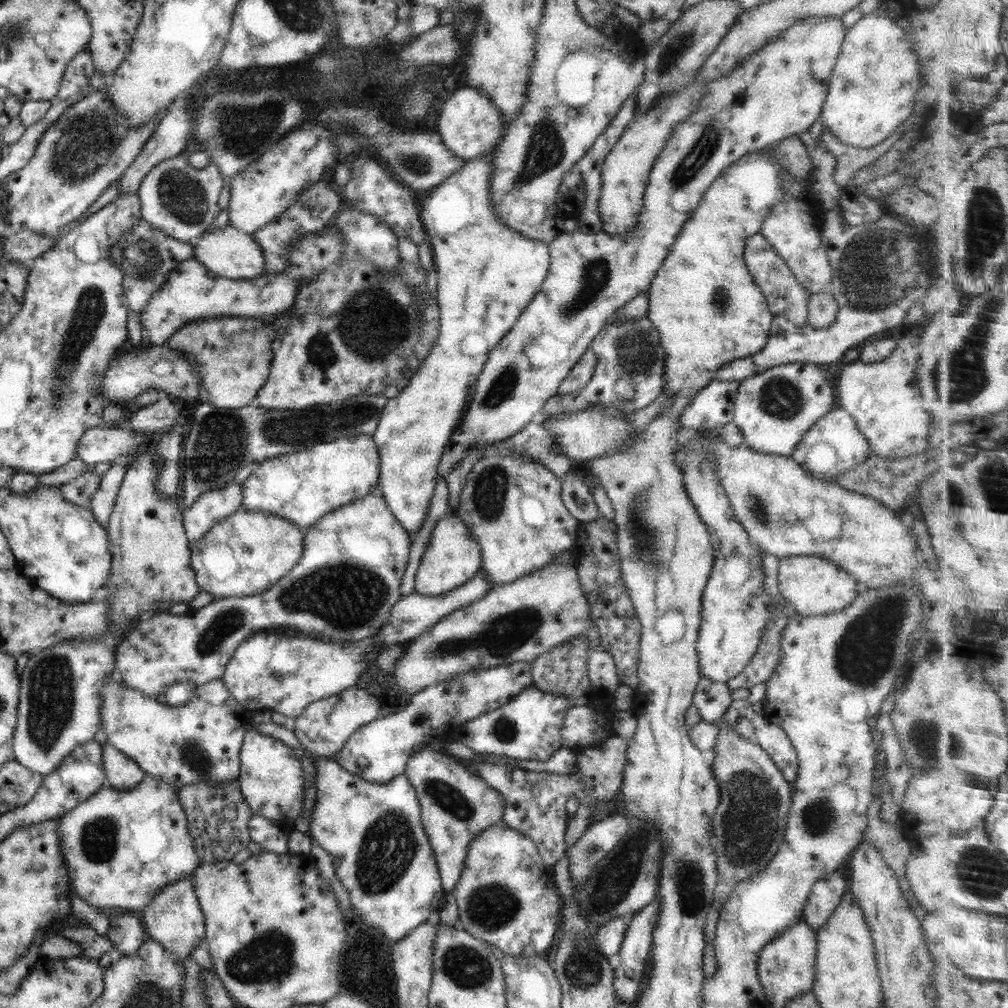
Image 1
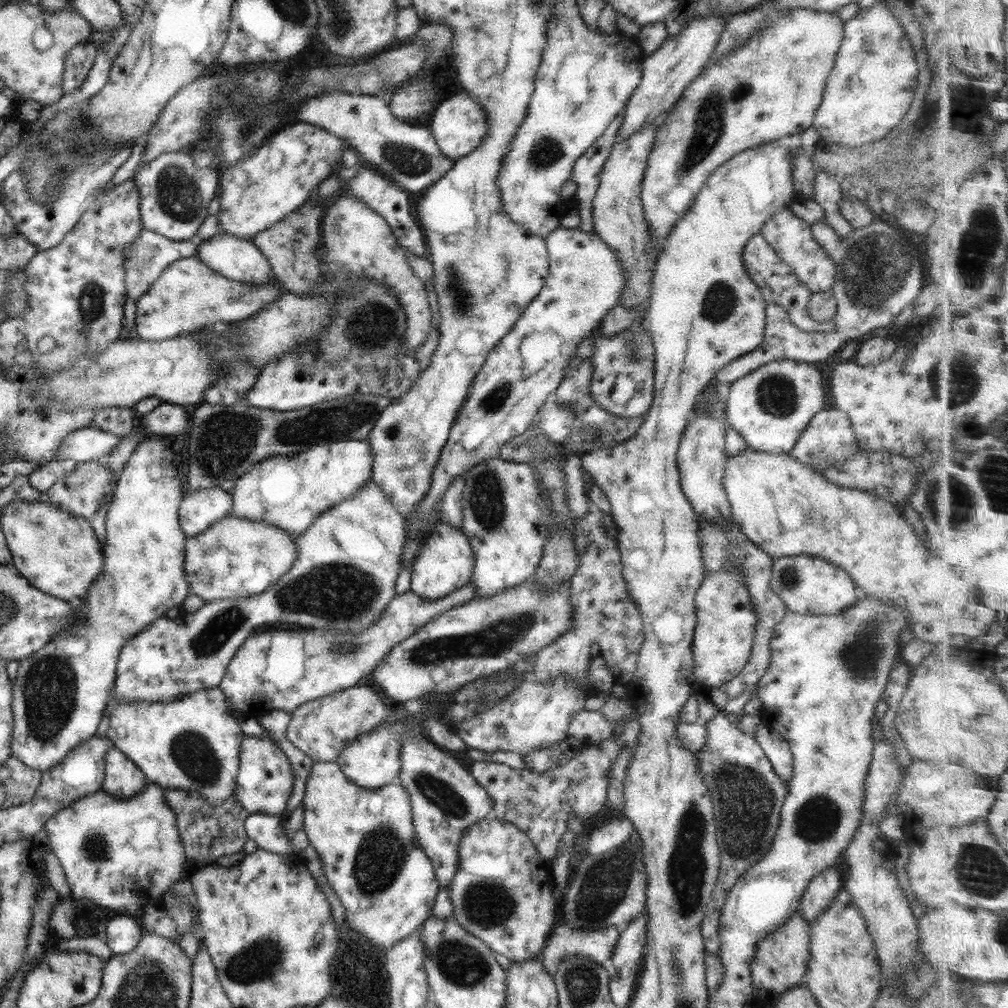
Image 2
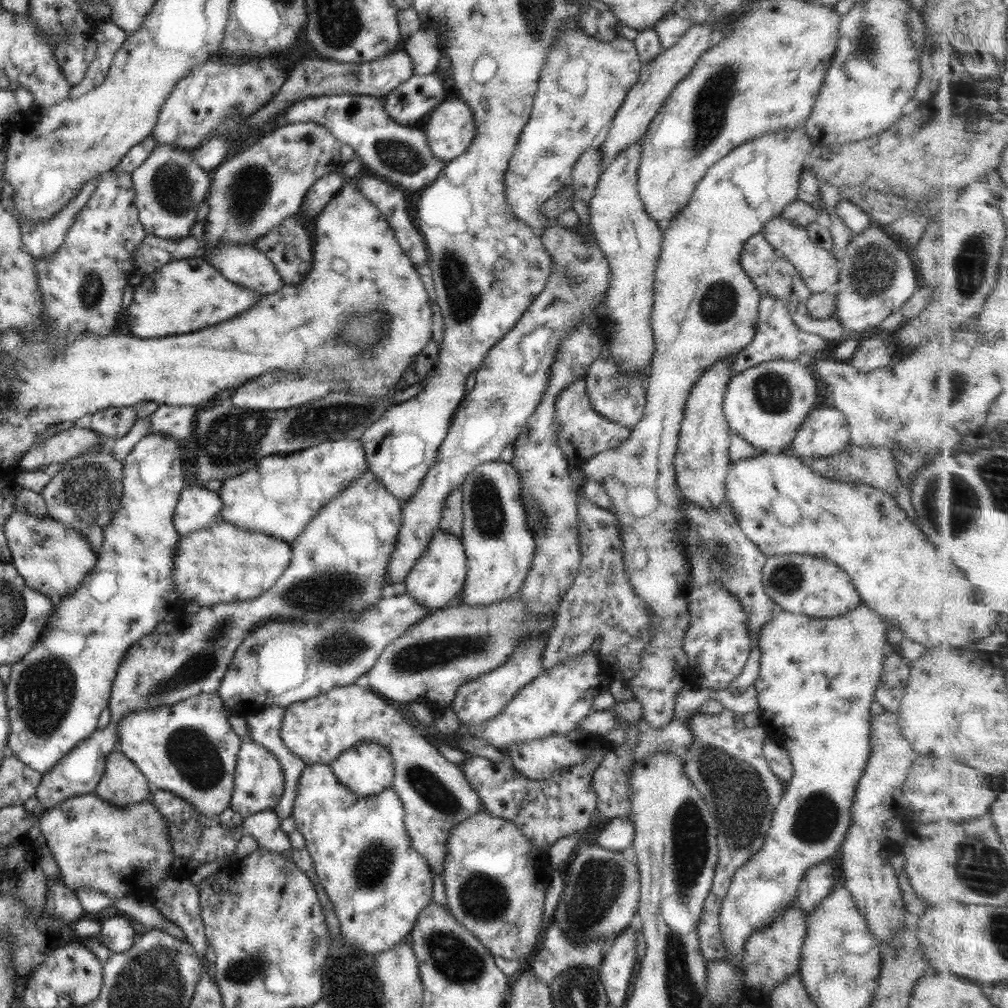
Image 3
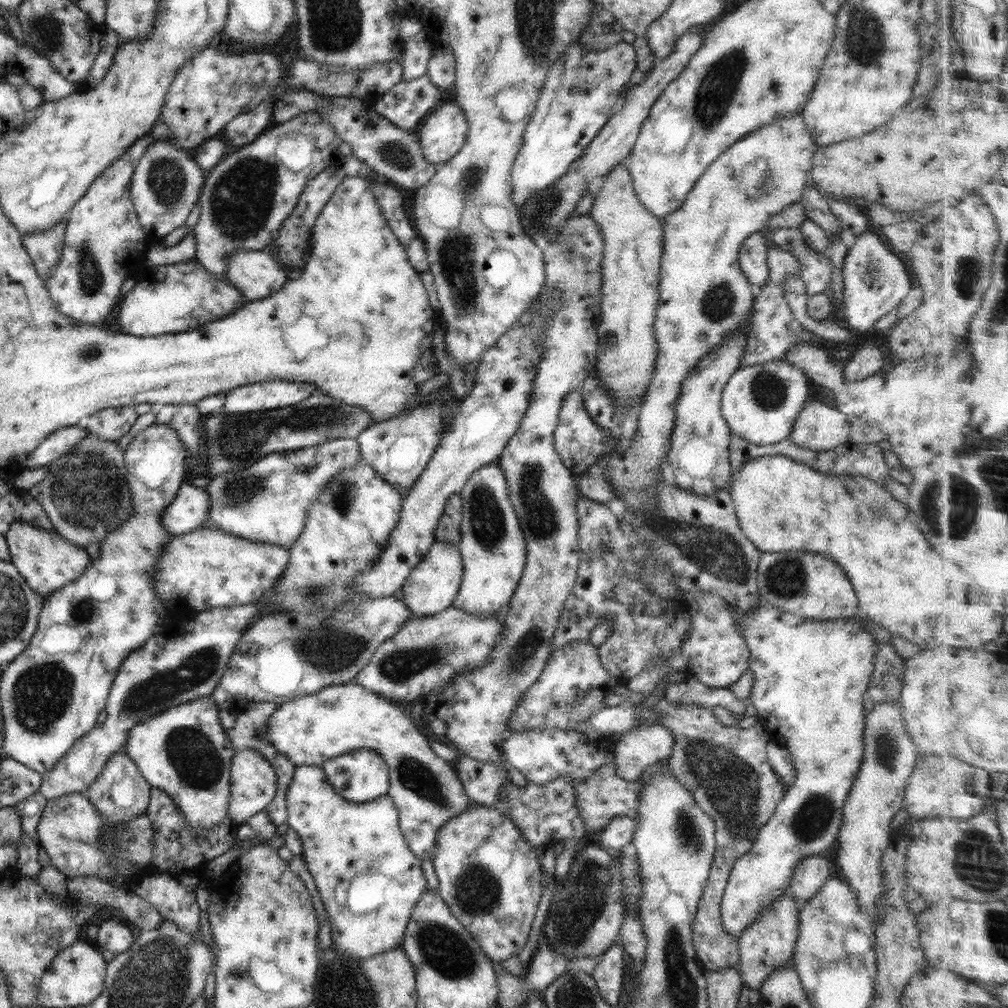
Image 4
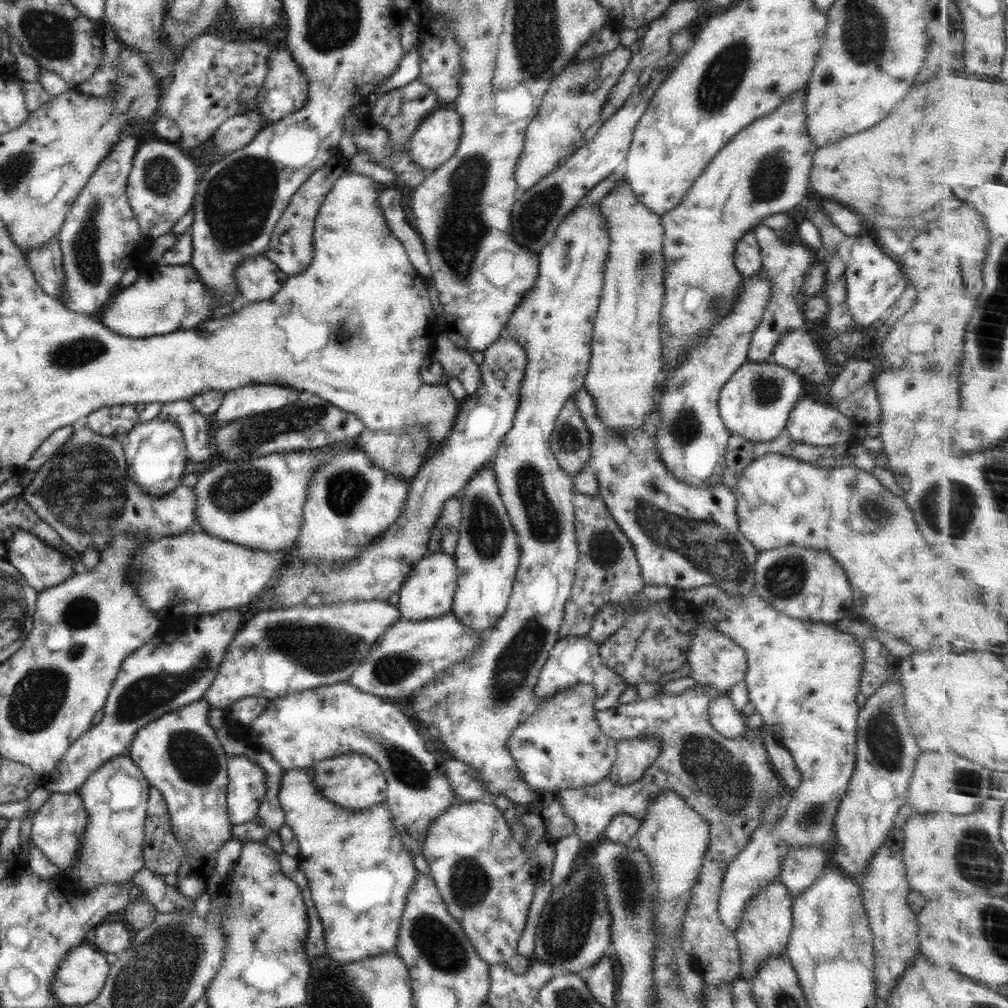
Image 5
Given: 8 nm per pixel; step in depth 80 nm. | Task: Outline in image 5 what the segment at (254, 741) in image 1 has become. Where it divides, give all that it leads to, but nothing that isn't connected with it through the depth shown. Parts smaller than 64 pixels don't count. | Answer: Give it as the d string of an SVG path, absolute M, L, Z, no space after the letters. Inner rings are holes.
M232 756L228 762L227 811L230 822L254 820L267 793L266 773L245 756Z

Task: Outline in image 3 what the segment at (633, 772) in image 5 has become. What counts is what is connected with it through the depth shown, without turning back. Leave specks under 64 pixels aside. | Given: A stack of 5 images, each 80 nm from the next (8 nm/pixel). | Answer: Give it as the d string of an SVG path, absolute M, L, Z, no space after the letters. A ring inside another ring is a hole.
M641 719L637 727L640 738L633 752L633 762L638 763L655 752L673 752L681 755L693 743L691 728L682 721L672 720L665 727L654 728Z

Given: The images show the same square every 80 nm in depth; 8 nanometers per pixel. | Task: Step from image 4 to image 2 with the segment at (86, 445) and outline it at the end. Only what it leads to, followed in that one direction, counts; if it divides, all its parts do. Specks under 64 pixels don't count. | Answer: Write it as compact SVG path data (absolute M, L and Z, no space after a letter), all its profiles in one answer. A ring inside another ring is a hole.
M82 461L76 464L74 471L68 476L55 482L46 492L45 495L54 505L54 508L61 508L62 512L70 514L79 514L83 518L89 518L97 511L103 502L112 501L113 493L116 490L117 480L115 474L103 463L98 461Z

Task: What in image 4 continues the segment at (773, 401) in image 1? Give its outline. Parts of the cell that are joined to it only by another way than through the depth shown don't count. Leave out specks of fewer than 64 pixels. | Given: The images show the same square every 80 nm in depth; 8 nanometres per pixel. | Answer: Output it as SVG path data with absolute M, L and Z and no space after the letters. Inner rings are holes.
M783 359L746 367L730 377L722 391L721 409L733 436L758 446L773 445L791 433L798 412L808 400L812 382L802 370Z

